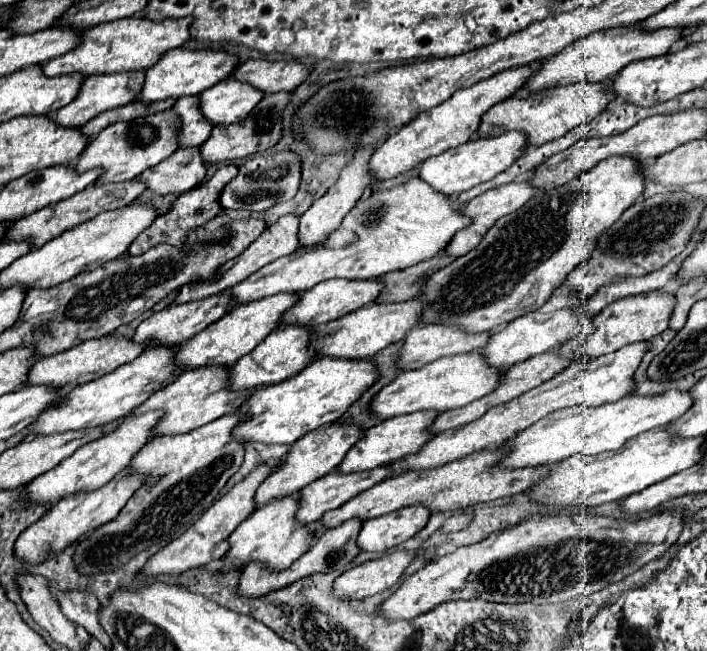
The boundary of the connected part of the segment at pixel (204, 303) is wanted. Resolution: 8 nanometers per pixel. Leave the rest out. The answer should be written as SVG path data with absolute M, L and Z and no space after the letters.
M221 292L203 300L193 300L193 302L185 302L185 304L173 304L163 308L161 312L149 316L147 320L143 320L137 330L133 340L135 342L157 342L157 344L165 344L165 346L181 346L183 342L191 340L195 334L199 334L201 330L205 330L211 322L217 322L219 318L223 318L225 314L229 314L237 304L231 300L229 292Z

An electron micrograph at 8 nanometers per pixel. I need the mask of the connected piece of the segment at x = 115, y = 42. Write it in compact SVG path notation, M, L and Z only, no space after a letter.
M123 18L115 22L105 22L93 28L83 30L83 42L59 56L43 64L43 72L49 76L83 72L85 76L93 74L113 74L113 72L129 72L129 70L147 70L149 66L157 64L157 60L169 52L171 48L179 48L191 40L189 26L193 18L179 18L179 20L149 20L149 18Z

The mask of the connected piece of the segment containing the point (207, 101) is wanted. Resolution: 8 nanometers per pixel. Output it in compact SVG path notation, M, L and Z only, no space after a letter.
M225 80L201 92L201 110L213 124L235 124L259 104L263 92L241 80Z

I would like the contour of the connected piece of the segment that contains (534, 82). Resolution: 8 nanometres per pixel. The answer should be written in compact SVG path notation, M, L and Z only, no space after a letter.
M639 24L629 26L615 26L607 28L603 32L595 32L587 38L581 38L573 42L571 46L563 48L559 54L547 58L541 66L541 70L527 82L525 90L543 90L551 86L563 86L579 80L589 82L609 82L613 80L627 64L637 60L647 60L655 56L663 56L671 50L671 46L681 40L683 28L667 28L667 30L643 30Z

